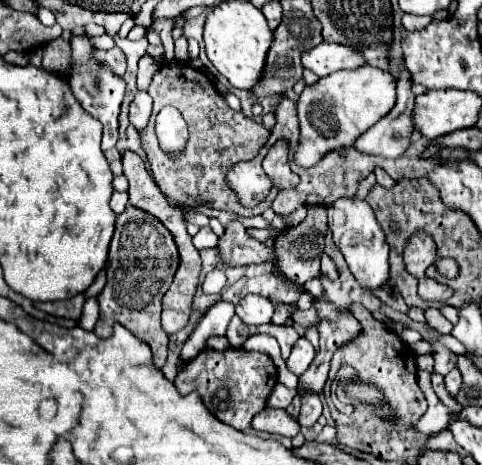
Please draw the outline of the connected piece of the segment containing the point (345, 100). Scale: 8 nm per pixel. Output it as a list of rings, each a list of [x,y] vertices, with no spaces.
[[[360,66],[356,70],[342,70],[320,78],[316,84],[306,86],[298,98],[300,120],[300,148],[294,154],[296,162],[304,168],[314,166],[322,154],[352,146],[366,128],[374,126],[384,114],[392,110],[396,102],[396,78],[372,66]]]

